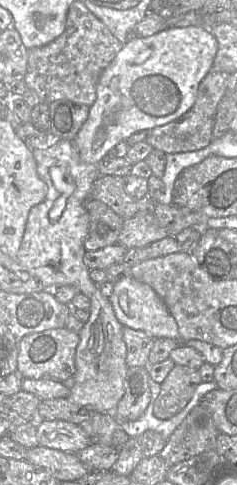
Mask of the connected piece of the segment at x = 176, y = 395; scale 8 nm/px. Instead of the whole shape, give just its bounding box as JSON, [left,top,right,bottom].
[154,365,201,420]

